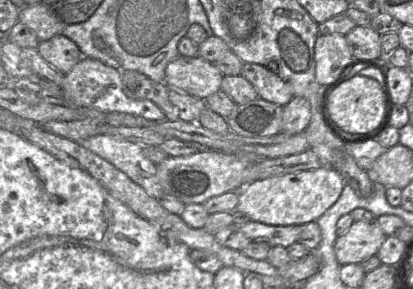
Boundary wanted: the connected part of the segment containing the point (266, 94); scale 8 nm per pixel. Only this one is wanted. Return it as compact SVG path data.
M244 63L241 76L255 88L259 98L279 106L285 106L294 97L291 86L268 67Z

